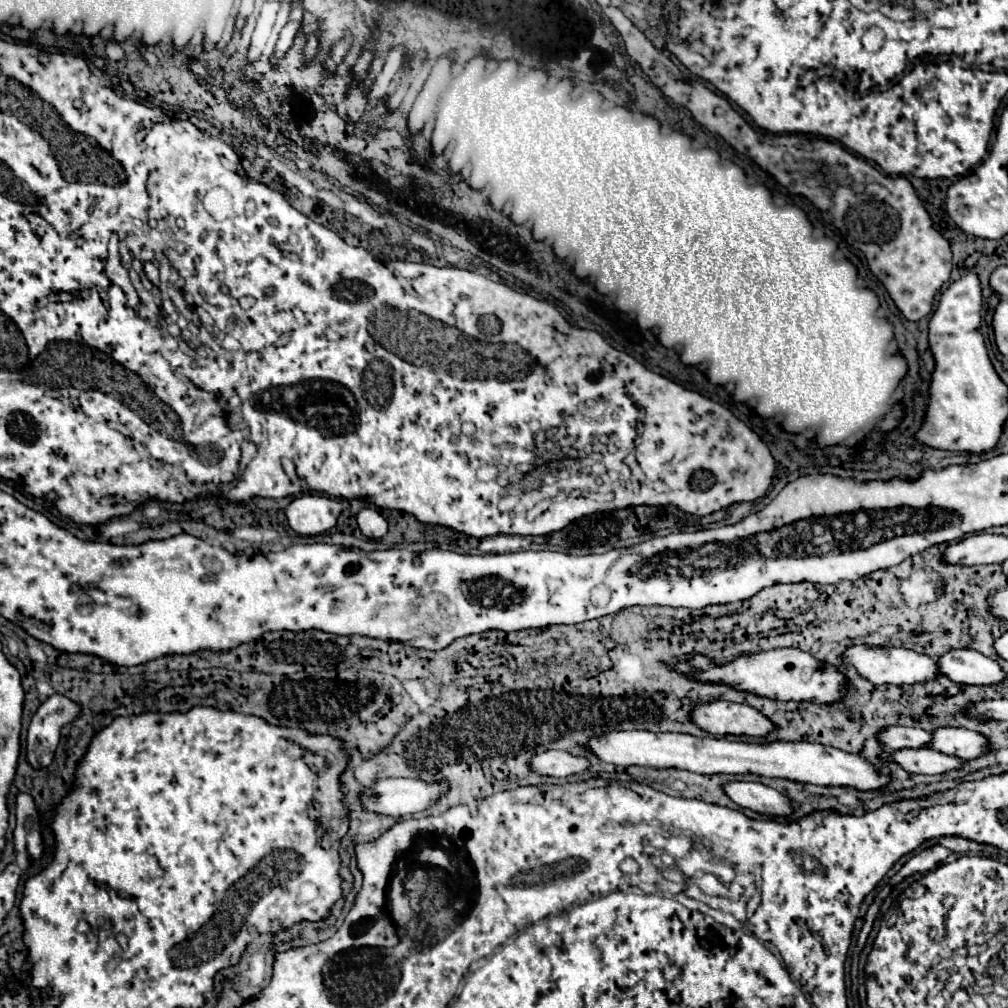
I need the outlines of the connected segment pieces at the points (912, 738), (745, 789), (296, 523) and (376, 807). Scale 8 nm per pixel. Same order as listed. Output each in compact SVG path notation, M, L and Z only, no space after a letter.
M891 726L879 734L879 740L889 746L891 750L903 750L903 748L927 748L931 746L933 732L927 732L923 728L903 728L903 726Z
M729 782L725 784L725 792L741 808L751 808L771 818L789 816L795 810L787 796L759 782Z
M303 494L287 508L289 526L301 536L313 536L331 530L337 524L341 504L327 496Z
M385 778L377 780L373 788L363 792L363 806L369 812L399 818L405 814L425 812L447 794L447 788L451 788L447 780L427 784L411 778Z

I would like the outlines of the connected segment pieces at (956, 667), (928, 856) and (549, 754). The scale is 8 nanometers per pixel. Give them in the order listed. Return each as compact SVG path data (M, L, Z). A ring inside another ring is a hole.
M953 650L937 662L941 674L961 684L999 684L1007 678L1007 672L997 660L991 660L975 650Z
M935 844L935 846L931 846L931 848L925 848L925 850L917 852L917 854L899 870L899 874L895 874L890 879L890 883L899 884L901 880L905 880L905 878L911 876L911 874L929 872L929 870L937 868L947 856L949 856L949 850L943 848L943 846L939 846L939 844Z
M547 750L543 754L533 756L531 768L541 776L563 778L585 772L589 768L589 760L585 756L573 756L563 750Z

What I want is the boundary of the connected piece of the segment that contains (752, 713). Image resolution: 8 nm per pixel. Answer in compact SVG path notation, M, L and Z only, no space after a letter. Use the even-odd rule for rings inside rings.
M717 700L711 704L701 704L691 712L691 718L699 728L713 736L767 736L775 730L773 722L757 712L753 706Z

